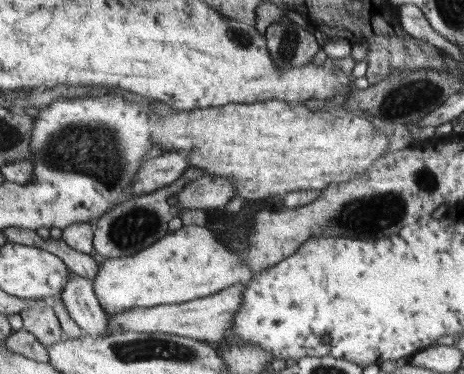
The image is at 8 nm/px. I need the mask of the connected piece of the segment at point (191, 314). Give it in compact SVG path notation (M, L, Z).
M234 284L212 296L198 298L194 302L174 304L174 306L154 306L154 308L132 308L120 314L110 314L110 316L106 314L106 318L118 324L122 328L120 332L160 332L160 334L172 334L182 338L194 338L200 342L218 342L222 340L224 332L232 328L234 314L240 310L244 288L246 284Z

